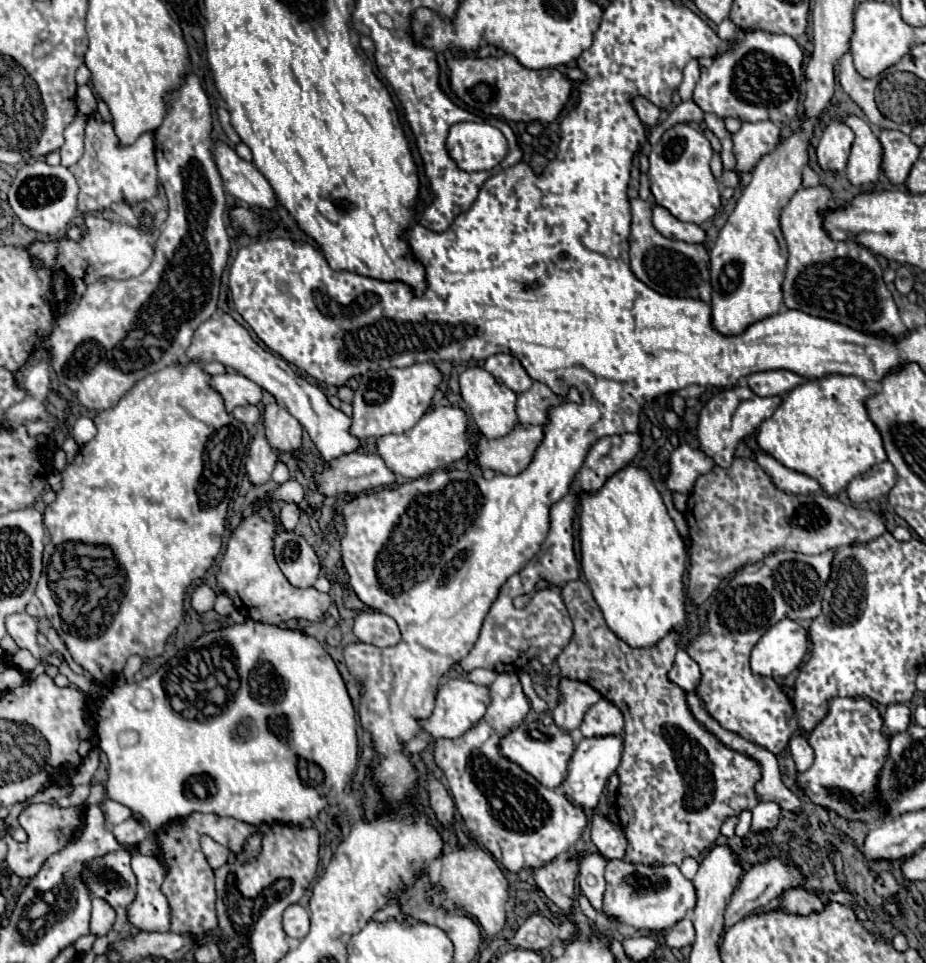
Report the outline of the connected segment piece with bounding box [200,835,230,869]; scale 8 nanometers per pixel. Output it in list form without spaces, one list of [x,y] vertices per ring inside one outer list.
[[[206,835],[202,837],[200,843],[202,843],[202,851],[204,851],[204,855],[206,855],[206,859],[208,859],[212,869],[220,869],[222,865],[226,865],[226,861],[230,857],[230,849],[228,847],[216,843],[214,839],[210,839]]]

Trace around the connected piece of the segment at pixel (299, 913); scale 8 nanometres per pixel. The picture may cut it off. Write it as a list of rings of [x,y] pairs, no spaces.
[[[290,905],[284,911],[284,931],[292,939],[302,939],[308,933],[308,913],[302,905]]]

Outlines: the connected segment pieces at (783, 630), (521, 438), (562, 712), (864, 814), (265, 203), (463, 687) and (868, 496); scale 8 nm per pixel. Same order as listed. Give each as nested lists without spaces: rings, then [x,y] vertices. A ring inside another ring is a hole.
[[[782,619],[770,627],[750,655],[750,667],[756,675],[786,677],[798,669],[804,655],[808,653],[806,629],[792,621]]]
[[[516,425],[510,435],[504,439],[484,439],[476,447],[476,463],[482,469],[494,469],[504,475],[522,473],[544,437],[542,425]]]
[[[560,679],[558,683],[558,705],[552,711],[554,723],[566,731],[580,727],[582,717],[590,705],[600,701],[600,693],[582,681]]]
[[[834,697],[826,717],[808,737],[814,749],[814,765],[798,775],[798,787],[814,803],[834,811],[846,821],[880,823],[888,819],[886,803],[878,793],[878,777],[890,751],[890,737],[882,733],[882,711],[870,699]]]
[[[216,141],[214,157],[218,171],[222,175],[224,187],[242,203],[250,207],[260,207],[274,211],[276,209],[276,193],[268,179],[248,161],[240,159],[234,149]]]
[[[446,679],[438,689],[436,707],[434,707],[432,717],[426,721],[420,721],[420,723],[422,723],[424,731],[436,739],[440,739],[440,737],[456,739],[484,719],[486,705],[490,705],[490,687],[488,685],[476,685],[466,679]]]
[[[884,461],[858,475],[846,491],[848,497],[858,503],[878,501],[880,497],[888,495],[888,491],[894,487],[894,481],[898,481],[898,473],[894,473],[894,465],[890,465],[890,461]]]

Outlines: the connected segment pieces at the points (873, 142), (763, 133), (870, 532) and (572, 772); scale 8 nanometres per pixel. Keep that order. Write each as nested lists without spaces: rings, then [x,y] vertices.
[[[848,115],[846,123],[854,131],[856,139],[852,143],[852,153],[848,159],[846,175],[852,185],[876,185],[880,181],[880,175],[884,173],[882,169],[882,145],[870,125],[856,117]]]
[[[772,121],[742,123],[742,127],[732,135],[736,153],[736,171],[750,173],[758,159],[770,153],[780,141],[780,129]]]
[[[734,459],[732,467],[722,469],[714,467],[710,473],[698,477],[688,507],[684,511],[684,517],[690,527],[690,599],[692,603],[704,603],[718,587],[724,583],[730,575],[734,575],[744,565],[762,561],[764,557],[770,557],[772,553],[780,551],[796,551],[806,555],[818,555],[828,549],[836,549],[840,545],[850,545],[852,541],[872,541],[874,537],[880,537],[886,527],[880,513],[872,509],[856,509],[852,505],[844,505],[834,497],[828,497],[824,493],[816,495],[792,495],[780,491],[770,475],[756,463],[756,459]]]
[[[614,735],[614,737],[582,737],[576,745],[576,751],[572,755],[572,761],[568,765],[568,777],[562,783],[562,789],[566,797],[582,805],[584,809],[596,809],[600,795],[606,789],[608,777],[616,771],[622,759],[622,749],[624,749],[624,735]]]

